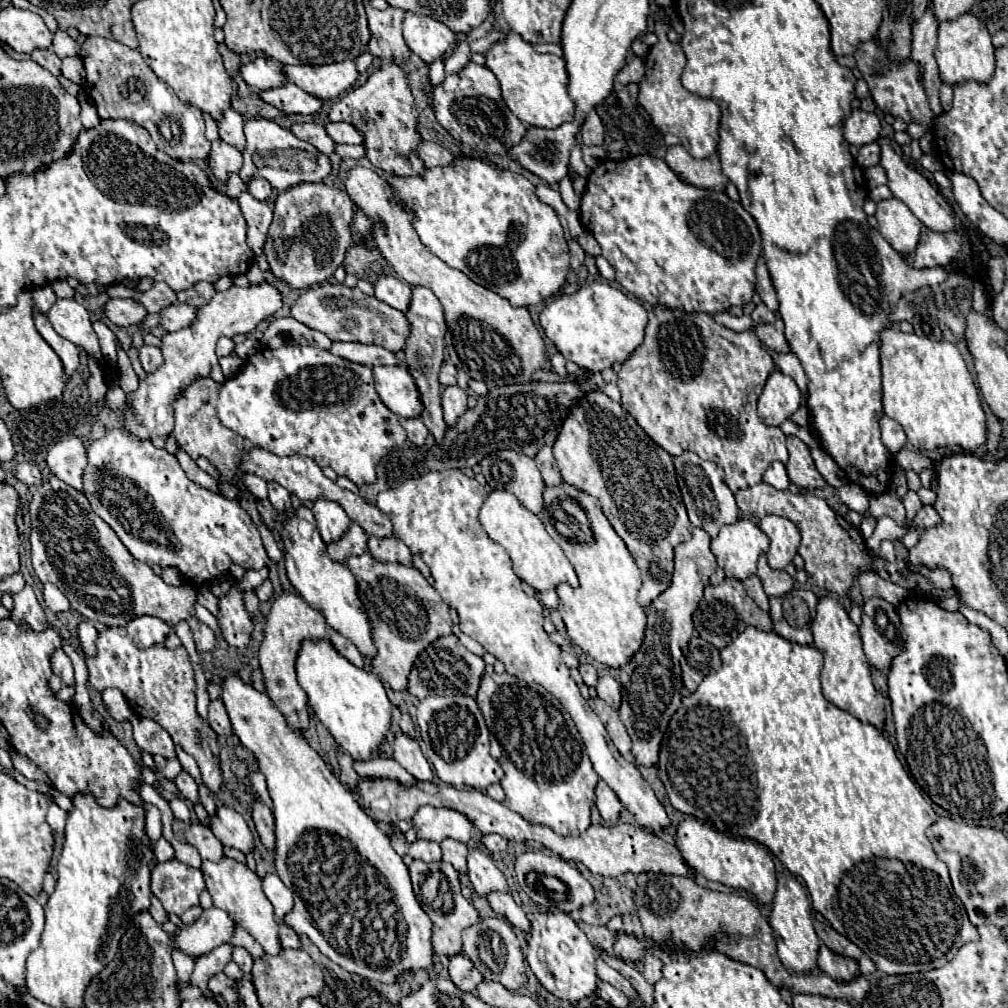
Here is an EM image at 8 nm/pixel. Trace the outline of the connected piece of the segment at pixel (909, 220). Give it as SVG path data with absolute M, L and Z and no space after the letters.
M895 197L879 201L875 217L879 221L879 233L899 255L909 255L915 251L921 237L921 223L905 203Z

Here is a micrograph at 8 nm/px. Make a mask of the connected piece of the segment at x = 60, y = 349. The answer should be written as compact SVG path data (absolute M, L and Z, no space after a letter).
M33 313L33 321L35 321L35 327L39 331L39 335L53 347L53 351L59 355L59 359L63 361L65 365L65 373L67 375L73 375L77 365L79 365L79 349L77 345L73 345L71 341L63 339L49 323L47 315L45 313Z

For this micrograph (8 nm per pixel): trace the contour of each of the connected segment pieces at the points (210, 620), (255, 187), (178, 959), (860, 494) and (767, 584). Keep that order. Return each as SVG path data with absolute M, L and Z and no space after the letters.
M195 605L195 617L199 619L199 621L203 621L207 627L211 627L213 629L213 633L217 635L217 637L221 637L221 629L219 629L219 623L217 623L217 619L207 611L207 609L203 609L201 605Z
M251 179L251 181L249 181L249 193L251 193L257 201L267 203L269 197L271 197L271 193L273 193L273 187L271 187L269 181L265 181L265 179Z
M173 951L173 963L175 963L175 969L177 969L179 981L181 981L181 983L189 981L189 977L191 977L191 973L193 973L195 961L193 961L191 957L185 957L185 955L179 953L179 951Z
M845 483L839 489L839 499L845 507L855 509L859 513L865 513L869 509L869 495L855 483Z
M761 555L759 561L757 561L757 577L761 579L763 589L765 589L765 593L767 593L769 597L771 597L771 595L783 597L783 595L787 595L787 593L793 589L793 585L795 585L795 581L789 577L787 571L775 571L775 569L771 569L771 567L767 565L767 557L765 557L765 555Z

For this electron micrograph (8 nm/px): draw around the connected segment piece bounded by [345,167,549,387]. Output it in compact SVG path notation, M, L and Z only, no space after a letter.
M365 167L351 169L345 181L345 189L351 201L361 207L371 221L385 221L387 235L383 235L381 225L373 223L375 241L397 275L403 277L409 285L429 287L441 301L449 327L447 349L451 355L455 353L459 359L463 359L473 379L487 385L487 371L491 371L489 385L501 387L511 383L529 383L535 371L547 369L549 359L545 341L535 327L531 313L525 307L511 307L505 297L473 283L465 273L451 269L437 255L427 251L411 227L411 215L403 215L399 207L391 207L391 199L387 199L387 191L383 191L383 179L375 171Z

